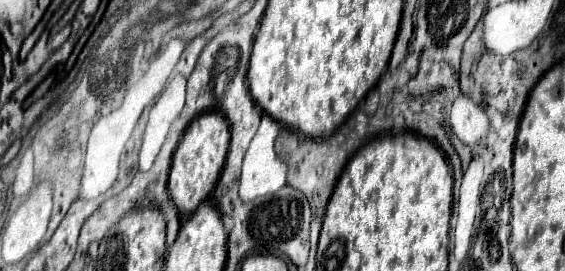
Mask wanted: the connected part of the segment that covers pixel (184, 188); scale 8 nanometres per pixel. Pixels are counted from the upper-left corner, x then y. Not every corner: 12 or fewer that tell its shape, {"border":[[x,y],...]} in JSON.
{"border":[[201,114],[173,154],[169,196],[181,216],[209,198],[229,148],[221,114]]}

